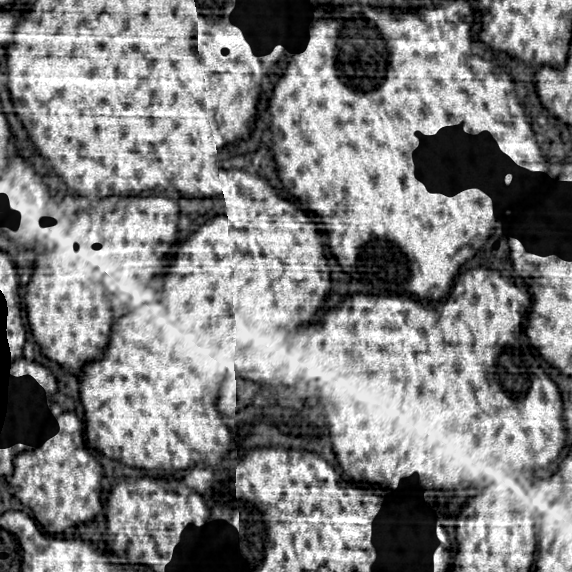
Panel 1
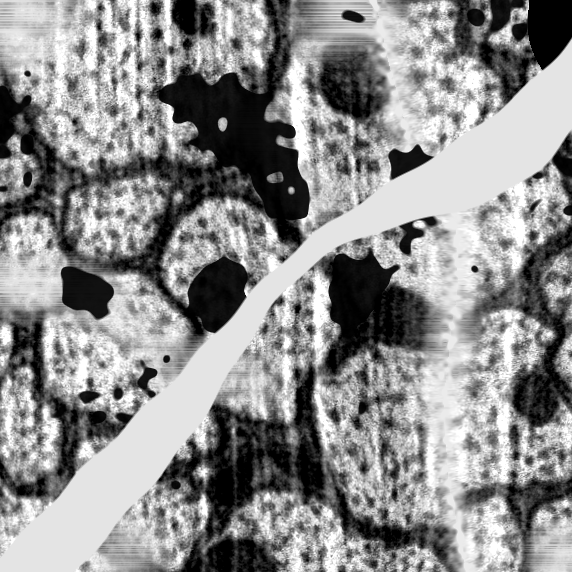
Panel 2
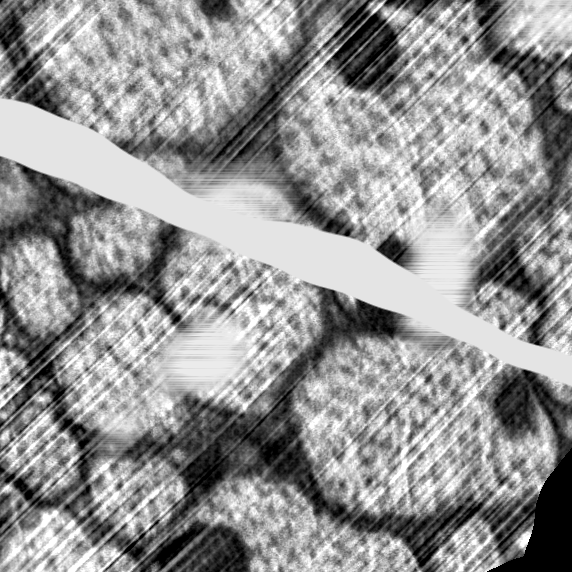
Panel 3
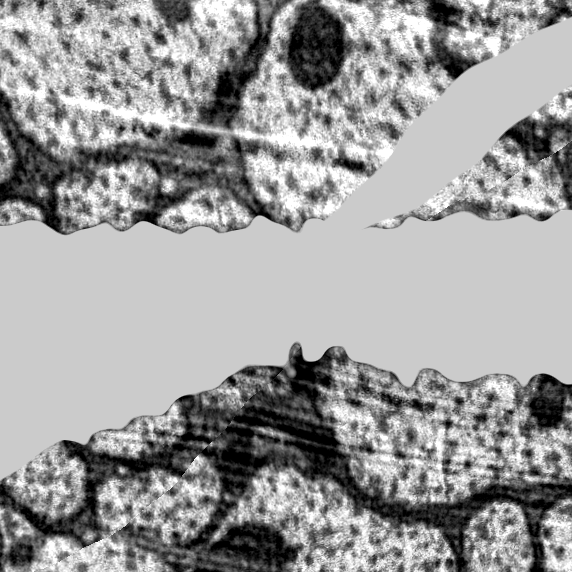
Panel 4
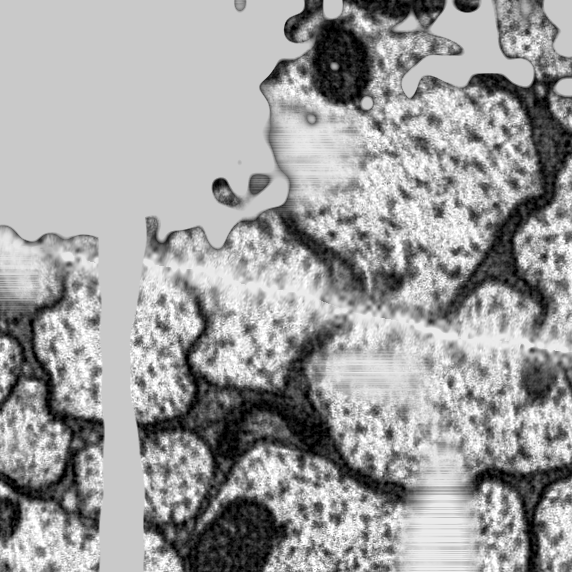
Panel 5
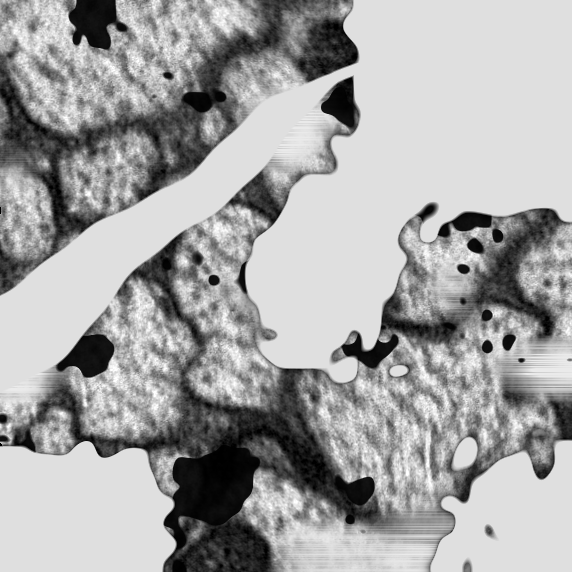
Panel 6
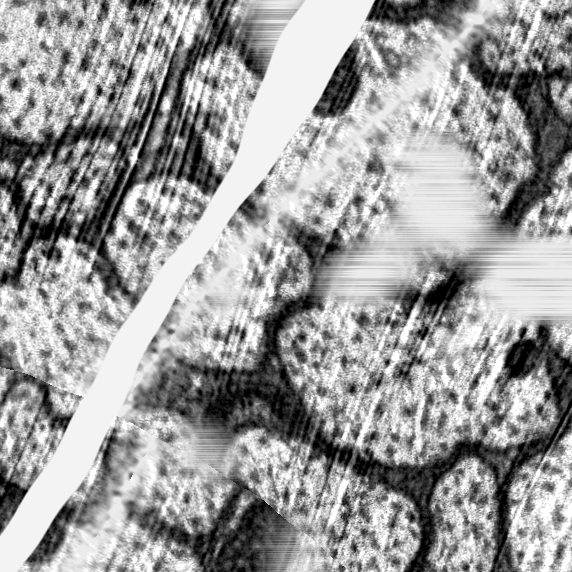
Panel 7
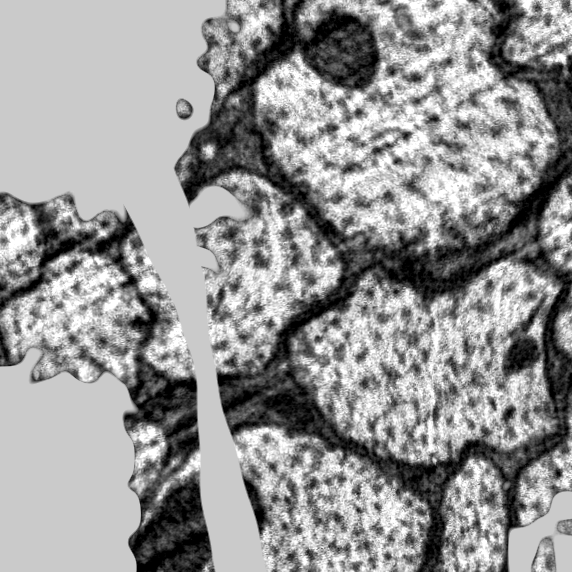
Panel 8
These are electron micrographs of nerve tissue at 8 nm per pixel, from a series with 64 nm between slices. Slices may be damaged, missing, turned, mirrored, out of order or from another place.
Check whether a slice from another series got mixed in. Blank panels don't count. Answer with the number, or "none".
none

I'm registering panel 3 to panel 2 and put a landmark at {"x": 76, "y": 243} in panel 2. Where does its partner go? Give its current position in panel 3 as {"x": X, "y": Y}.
{"x": 84, "y": 271}

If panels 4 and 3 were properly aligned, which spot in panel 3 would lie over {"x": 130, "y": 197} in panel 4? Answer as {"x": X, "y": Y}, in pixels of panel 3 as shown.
{"x": 144, "y": 218}

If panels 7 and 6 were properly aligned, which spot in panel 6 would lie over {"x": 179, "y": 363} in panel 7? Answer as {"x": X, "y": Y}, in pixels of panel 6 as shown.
{"x": 195, "y": 402}

